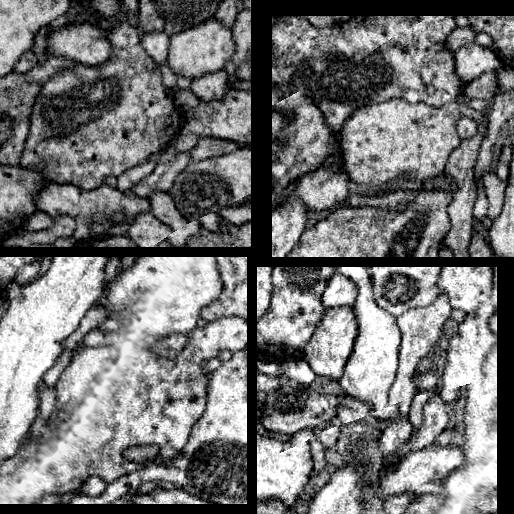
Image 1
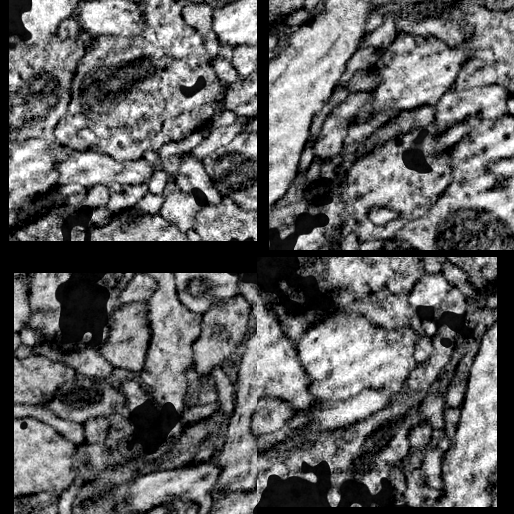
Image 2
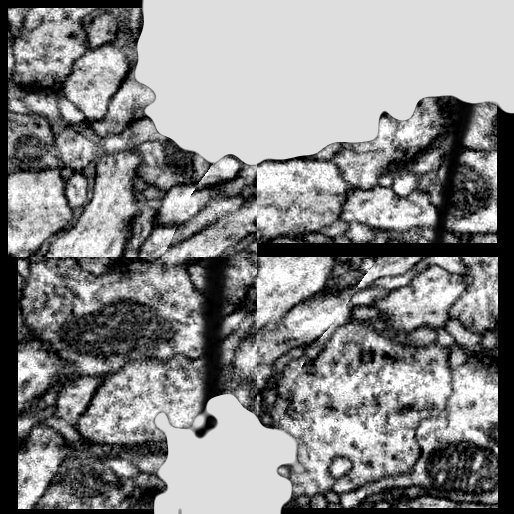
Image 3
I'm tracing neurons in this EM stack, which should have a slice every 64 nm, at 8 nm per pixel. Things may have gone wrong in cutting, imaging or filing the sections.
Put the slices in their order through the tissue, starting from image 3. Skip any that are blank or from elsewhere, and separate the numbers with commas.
3, 1, 2

